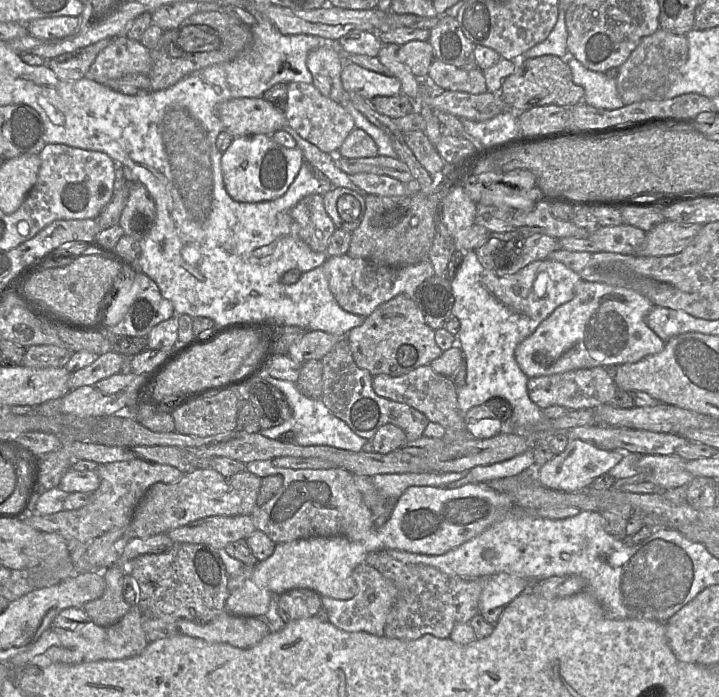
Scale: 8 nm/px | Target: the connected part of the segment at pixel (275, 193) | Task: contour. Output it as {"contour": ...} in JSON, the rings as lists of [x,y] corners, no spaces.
{"contour":[[[255,134],[234,138],[228,149],[222,154],[221,168],[223,182],[229,196],[237,202],[258,203],[275,200],[286,193],[296,178],[304,156],[298,148],[286,148],[273,141],[271,135]]]}

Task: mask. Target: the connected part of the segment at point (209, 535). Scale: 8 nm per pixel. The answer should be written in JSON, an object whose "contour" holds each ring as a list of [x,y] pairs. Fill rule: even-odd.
{"contour":[[[252,515],[209,516],[167,532],[174,543],[202,544],[214,549],[246,539],[255,530]]]}

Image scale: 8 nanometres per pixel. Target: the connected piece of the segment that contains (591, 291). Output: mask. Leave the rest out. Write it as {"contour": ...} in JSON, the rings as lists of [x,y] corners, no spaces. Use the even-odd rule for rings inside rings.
{"contour":[[[582,280],[576,286],[573,299],[556,308],[529,337],[518,344],[515,359],[529,378],[638,362],[660,353],[665,346],[665,341],[646,324],[646,316],[654,306],[647,297],[632,289]]]}

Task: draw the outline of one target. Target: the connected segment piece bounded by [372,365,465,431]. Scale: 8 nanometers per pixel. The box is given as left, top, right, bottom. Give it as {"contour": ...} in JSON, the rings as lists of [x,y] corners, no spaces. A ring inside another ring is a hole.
{"contour":[[[429,365],[420,366],[401,376],[376,375],[372,379],[375,393],[381,397],[405,403],[422,412],[430,422],[438,423],[448,430],[465,428],[464,416],[458,406],[456,386],[451,377],[435,372]]]}

